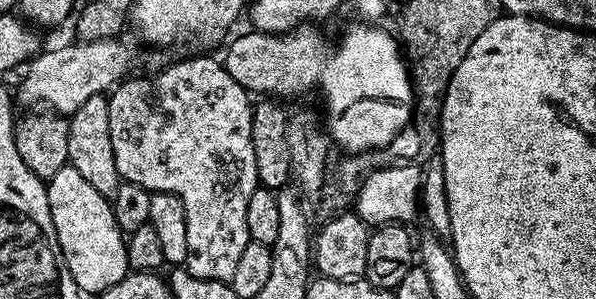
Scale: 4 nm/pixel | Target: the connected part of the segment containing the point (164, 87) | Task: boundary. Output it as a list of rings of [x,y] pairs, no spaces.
[[[199,55],[203,57],[187,57],[184,61],[179,61],[176,65],[171,65],[168,69],[163,69],[160,73],[155,73],[152,77],[135,77],[130,79],[124,79],[119,82],[110,90],[107,102],[109,103],[109,135],[113,139],[113,160],[117,163],[117,171],[120,178],[123,181],[129,183],[137,183],[142,189],[146,189],[151,193],[172,193],[177,195],[177,199],[181,199],[181,203],[185,207],[185,228],[188,235],[189,251],[187,252],[187,259],[185,262],[185,268],[188,273],[193,274],[197,279],[209,279],[210,281],[226,281],[228,283],[233,279],[233,273],[237,271],[237,265],[240,262],[241,255],[244,254],[244,250],[247,244],[251,240],[249,235],[249,223],[245,221],[245,207],[249,207],[249,199],[253,195],[255,189],[260,188],[259,176],[257,175],[257,162],[253,160],[253,119],[251,118],[251,111],[253,108],[252,98],[249,96],[248,90],[241,87],[241,83],[237,83],[237,79],[233,79],[233,75],[229,75],[226,64],[222,60],[214,61],[211,55]]]

